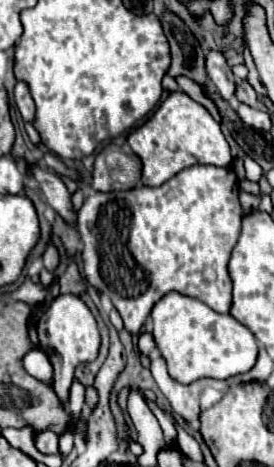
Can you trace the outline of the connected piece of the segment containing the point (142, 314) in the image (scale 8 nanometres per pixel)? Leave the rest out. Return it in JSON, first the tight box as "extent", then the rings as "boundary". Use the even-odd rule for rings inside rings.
{"extent":[77,166,241,334],"boundary":[[[189,166],[175,174],[159,188],[133,188],[125,192],[93,192],[85,198],[77,214],[77,230],[83,242],[83,270],[85,280],[99,292],[109,296],[117,312],[125,322],[129,334],[139,334],[151,308],[167,292],[179,292],[205,302],[209,308],[221,314],[229,314],[231,308],[231,278],[227,274],[227,262],[241,230],[241,204],[237,198],[239,182],[231,166]],[[211,268],[215,280],[205,280],[203,272]]]}

